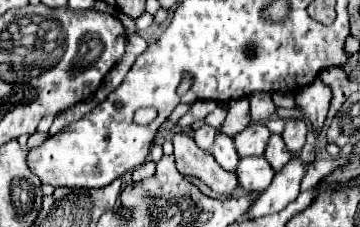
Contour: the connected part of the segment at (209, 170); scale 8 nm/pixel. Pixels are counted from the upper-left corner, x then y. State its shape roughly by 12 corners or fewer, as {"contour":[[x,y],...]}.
{"contour":[[187,134],[173,136],[177,170],[227,196],[237,188],[211,152]]}

